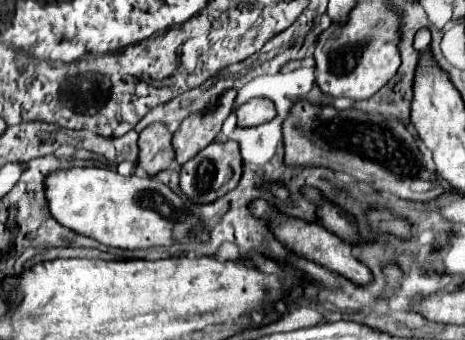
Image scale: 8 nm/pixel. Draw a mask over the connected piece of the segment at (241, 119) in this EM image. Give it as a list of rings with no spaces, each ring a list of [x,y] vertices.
[[[253,97],[247,103],[243,103],[235,111],[235,115],[237,115],[237,127],[255,127],[271,121],[277,115],[277,111],[273,101],[265,97]]]

